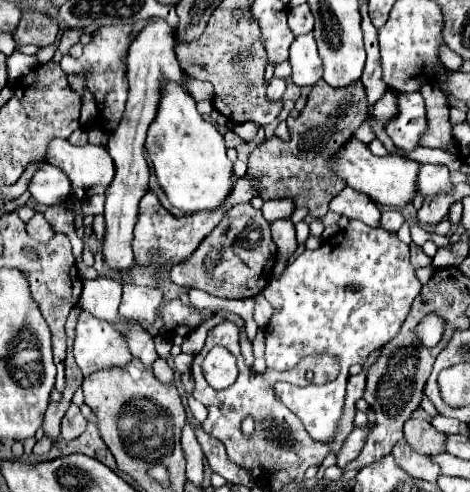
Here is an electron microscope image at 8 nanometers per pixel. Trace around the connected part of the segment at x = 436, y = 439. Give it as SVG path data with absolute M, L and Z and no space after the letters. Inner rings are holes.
M408 419L404 425L404 439L416 453L442 453L442 445L446 435L436 431L430 421L422 419Z

